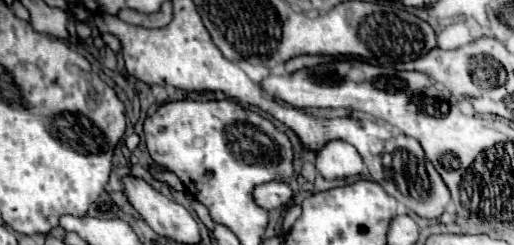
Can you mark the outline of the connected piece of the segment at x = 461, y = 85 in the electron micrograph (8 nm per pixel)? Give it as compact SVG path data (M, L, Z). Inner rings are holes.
M434 47L426 57L414 59L414 61L395 64L397 71L418 71L426 73L428 77L434 77L444 87L450 89L450 93L458 97L476 97L486 95L490 89L478 89L474 85L470 75L470 59L474 57L474 47L458 47L452 51L444 51L440 47Z

